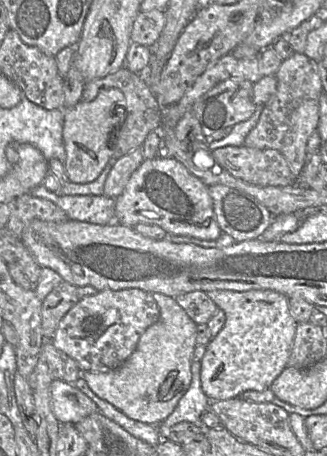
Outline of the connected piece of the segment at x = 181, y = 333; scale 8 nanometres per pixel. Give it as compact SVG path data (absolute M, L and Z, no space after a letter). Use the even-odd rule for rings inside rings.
M151 294L160 311L159 319L141 335L133 353L113 370L85 371L82 377L98 397L126 416L155 426L172 413L190 385L197 324L173 297Z

